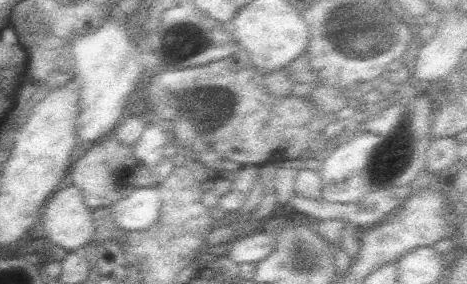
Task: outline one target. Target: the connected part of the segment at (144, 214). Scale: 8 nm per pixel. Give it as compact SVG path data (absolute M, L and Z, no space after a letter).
M139 188L127 200L119 200L113 208L115 222L127 233L149 230L159 222L161 198L157 188Z

